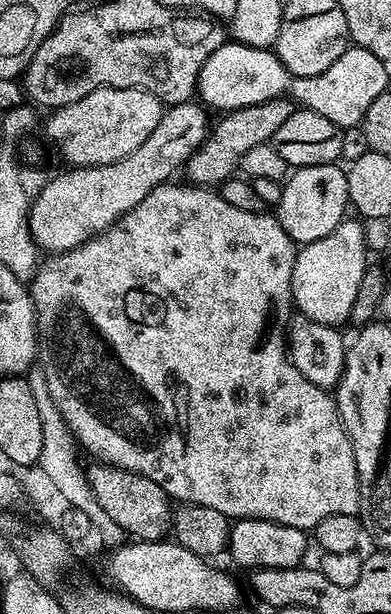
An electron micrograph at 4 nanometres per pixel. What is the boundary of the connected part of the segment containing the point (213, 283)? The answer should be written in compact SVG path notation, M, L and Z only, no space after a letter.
M165 184L154 188L142 204L130 208L126 216L122 216L115 224L104 234L97 238L92 238L86 244L78 248L68 250L65 254L52 254L49 262L41 261L35 274L30 279L30 293L32 303L36 309L36 340L38 343L38 370L46 380L46 388L50 388L50 396L62 416L62 420L68 426L73 439L78 443L81 451L89 450L93 454L93 459L101 463L114 466L118 470L129 470L135 474L146 476L154 480L166 491L169 499L175 500L180 504L191 504L193 506L205 506L214 508L217 512L222 512L230 520L239 520L242 518L257 518L258 520L270 520L278 524L286 524L290 528L298 528L305 532L315 531L316 525L326 516L346 516L347 514L359 515L360 512L360 477L356 471L356 457L352 451L352 441L344 431L344 421L340 418L340 410L336 406L336 399L325 387L314 384L294 368L292 359L288 357L288 347L286 345L286 331L288 323L294 313L294 303L292 300L292 277L294 276L294 260L298 246L292 241L290 236L283 231L282 224L271 213L246 212L234 205L228 204L220 193L212 188L201 188L191 184L184 186L172 186Z

